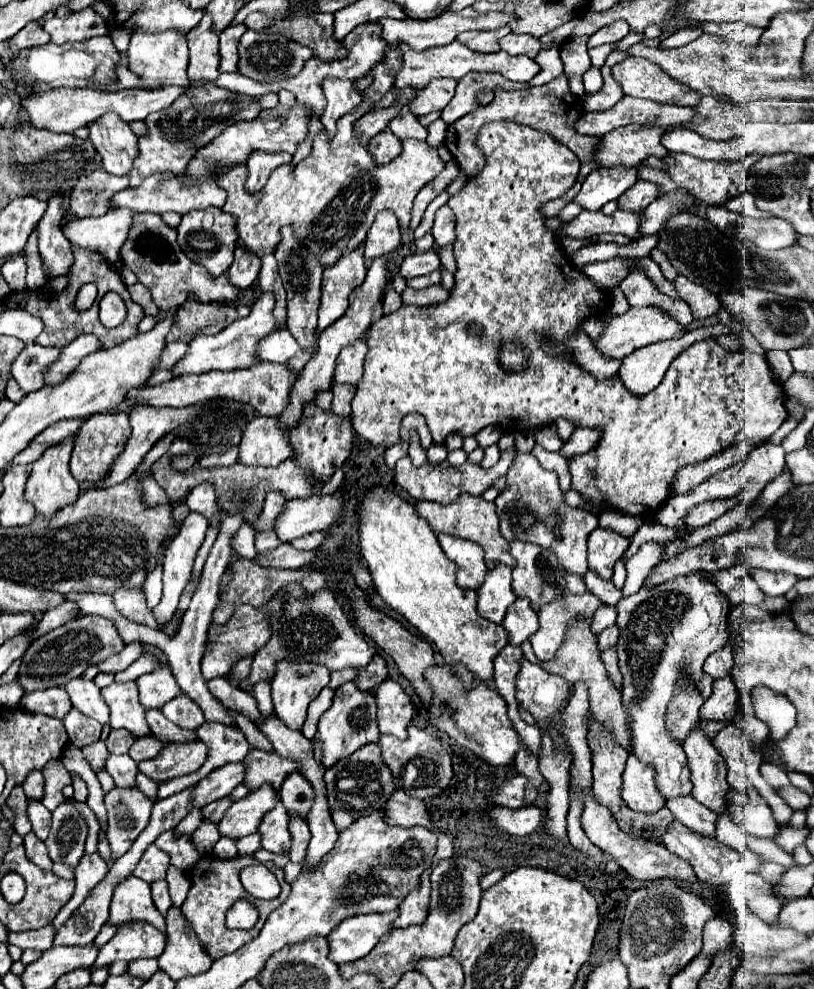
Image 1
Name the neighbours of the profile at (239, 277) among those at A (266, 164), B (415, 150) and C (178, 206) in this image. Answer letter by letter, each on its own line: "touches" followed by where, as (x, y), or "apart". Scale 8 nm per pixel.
A: apart
B: touches (249, 249)
C: apart

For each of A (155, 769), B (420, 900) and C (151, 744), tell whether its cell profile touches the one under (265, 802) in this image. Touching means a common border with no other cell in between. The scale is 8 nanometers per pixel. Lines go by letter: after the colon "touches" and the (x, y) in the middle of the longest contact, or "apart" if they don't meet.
A: apart
B: apart
C: apart

